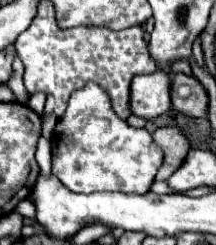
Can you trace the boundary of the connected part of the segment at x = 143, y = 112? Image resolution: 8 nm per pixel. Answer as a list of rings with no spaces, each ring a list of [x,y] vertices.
[[[154,71],[134,77],[130,85],[130,111],[142,119],[156,119],[170,109],[170,75]]]

